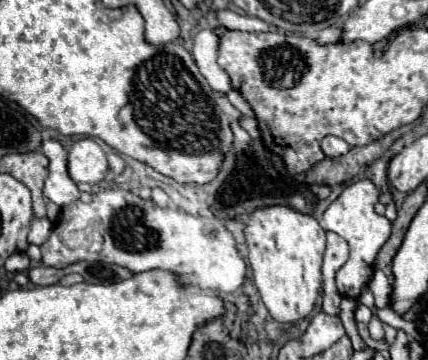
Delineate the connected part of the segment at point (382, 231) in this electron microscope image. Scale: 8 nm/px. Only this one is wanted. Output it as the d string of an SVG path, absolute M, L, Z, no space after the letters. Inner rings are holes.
M360 179L358 183L348 185L338 199L334 199L328 209L320 217L320 225L324 231L334 231L350 245L350 259L338 269L336 273L336 286L344 297L356 299L360 291L368 285L374 273L374 259L380 247L390 237L390 221L386 217L376 215L374 205L378 203L378 189L370 179Z

